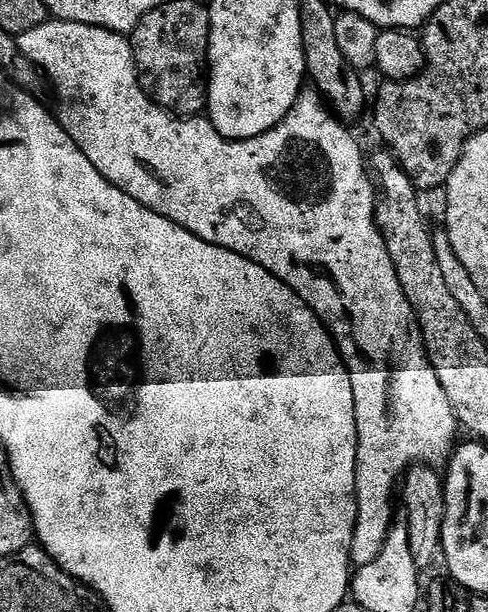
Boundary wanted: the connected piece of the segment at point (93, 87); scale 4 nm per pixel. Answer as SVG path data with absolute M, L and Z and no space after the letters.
M50 18L48 23L39 25L35 29L27 29L27 33L16 36L16 40L17 48L19 48L20 51L22 51L24 55L37 66L38 72L40 72L44 78L45 75L49 78L49 83L53 86L54 93L57 94L57 107L55 106L55 114L57 116L57 120L61 122L61 128L63 128L71 137L71 141L75 141L75 145L79 145L79 149L83 153L83 157L87 157L87 161L91 161L91 165L95 165L95 169L99 169L99 173L103 177L107 177L107 181L111 181L111 185L115 185L115 189L123 189L123 193L127 193L127 197L135 197L135 201L139 201L139 205L143 205L147 209L151 209L151 213L159 213L159 217L167 217L175 225L179 225L183 229L187 229L191 233L195 233L203 241L207 241L211 245L219 245L228 251L234 251L243 257L247 257L251 261L255 261L259 265L263 265L263 269L267 269L267 273L271 273L275 277L279 277L279 281L283 281L287 284L288 287L291 288L292 291L294 291L295 294L297 294L297 296L299 296L299 298L301 298L301 300L303 300L306 305L321 318L321 324L329 330L329 336L333 338L334 343L337 345L337 352L340 353L341 358L345 360L345 367L349 370L349 376L351 377L351 389L355 393L355 425L357 426L355 493L357 494L357 524L355 525L355 533L353 534L353 540L351 541L351 553L349 554L349 557L354 568L362 567L363 565L371 565L371 561L375 561L375 557L379 557L379 553L383 549L384 543L389 540L389 529L395 522L395 516L393 516L393 499L395 503L395 492L398 490L399 480L402 476L404 476L405 472L414 465L448 464L455 450L455 444L458 442L457 431L459 432L459 424L457 422L457 418L455 417L455 409L451 409L451 401L447 401L447 393L443 393L443 385L439 385L439 377L435 377L435 369L429 364L429 357L425 354L425 345L421 337L421 328L417 326L417 315L411 309L411 305L403 293L403 285L399 285L399 277L395 273L395 265L391 261L391 253L387 253L387 245L383 241L380 229L377 227L377 217L375 214L377 210L377 197L375 194L374 180L371 178L370 172L367 170L367 155L364 155L364 153L361 152L361 147L355 140L353 140L352 133L345 128L348 126L346 126L342 120L338 119L337 116L333 114L332 110L327 109L325 100L322 99L320 93L318 93L316 89L302 89L299 93L299 97L295 101L295 105L287 113L287 117L283 117L283 121L279 121L279 125L275 125L275 129L273 131L263 133L254 139L225 139L217 130L214 129L213 124L209 122L208 118L178 117L162 109L158 103L154 103L153 100L150 99L144 91L142 91L141 80L137 77L137 66L133 60L133 45L124 34L115 31L108 31L102 27L96 27L95 25L83 25L82 23L67 21L66 19Z

